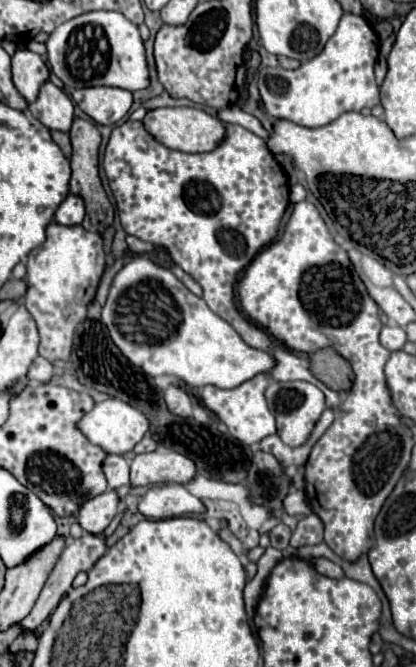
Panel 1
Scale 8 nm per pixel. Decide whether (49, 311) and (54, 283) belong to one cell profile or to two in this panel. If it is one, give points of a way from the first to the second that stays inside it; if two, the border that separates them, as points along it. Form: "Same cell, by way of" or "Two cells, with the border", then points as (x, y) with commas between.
Same cell, by way of (49, 297)

